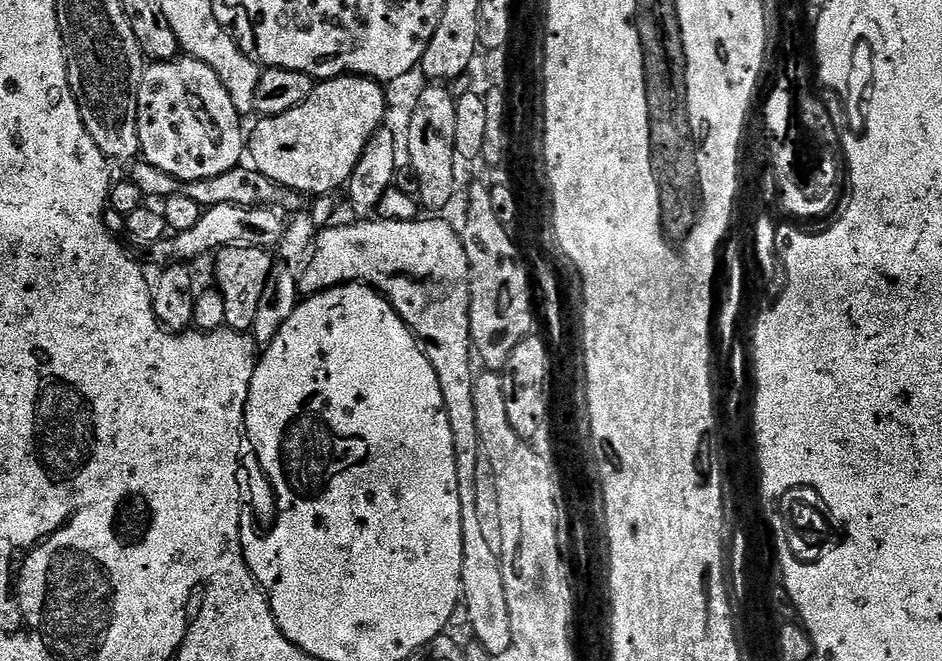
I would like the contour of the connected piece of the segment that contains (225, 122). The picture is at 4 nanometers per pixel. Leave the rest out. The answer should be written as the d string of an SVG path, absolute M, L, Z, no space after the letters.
M177 58L174 60L162 60L152 62L144 69L144 77L140 83L138 90L138 138L140 139L140 150L143 159L147 163L157 167L158 170L164 171L168 175L172 175L180 181L189 182L192 180L202 180L217 178L220 174L226 174L231 168L238 167L246 156L246 128L240 125L242 114L234 106L234 102L230 98L230 94L226 90L226 86L220 81L220 76L206 62L201 60L193 60L191 58Z

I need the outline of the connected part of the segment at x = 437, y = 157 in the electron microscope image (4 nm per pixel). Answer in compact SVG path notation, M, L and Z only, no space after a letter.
M428 86L422 94L418 108L410 123L410 134L406 143L416 180L420 183L418 200L421 205L433 204L440 208L456 196L456 164L454 126L457 97L448 93L444 86Z

